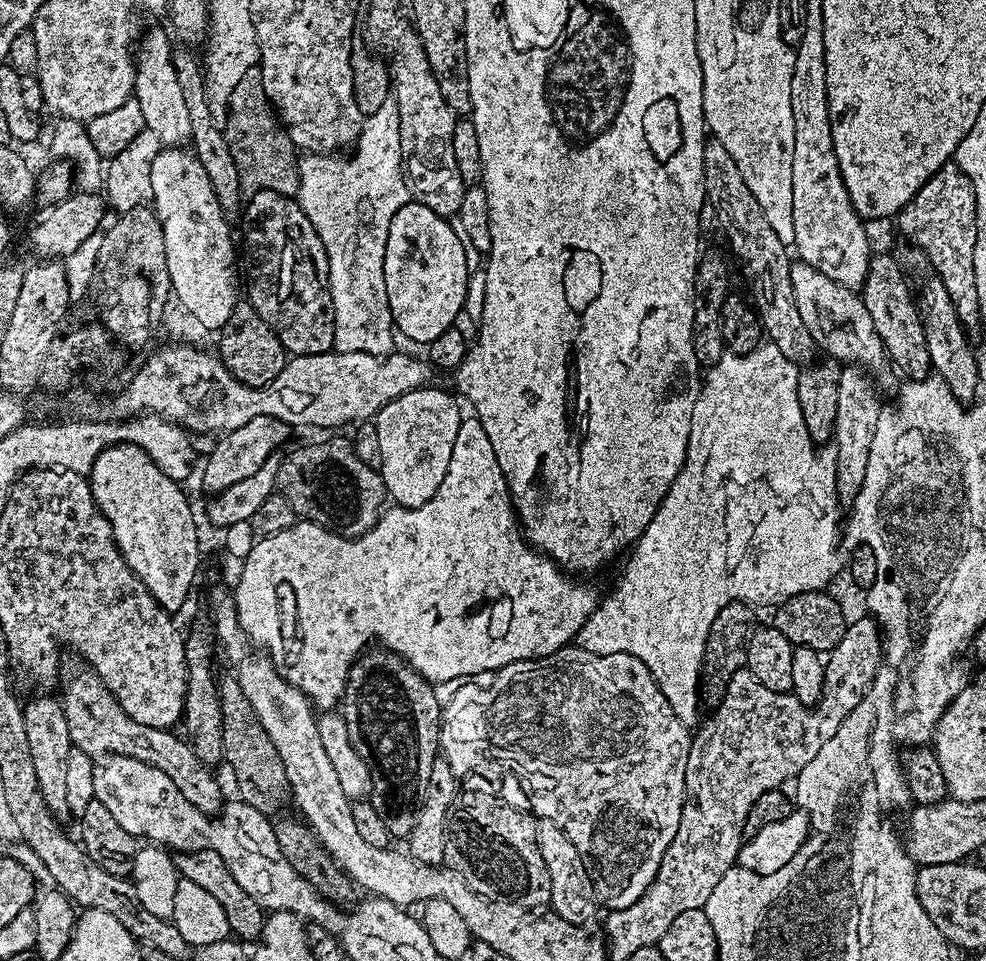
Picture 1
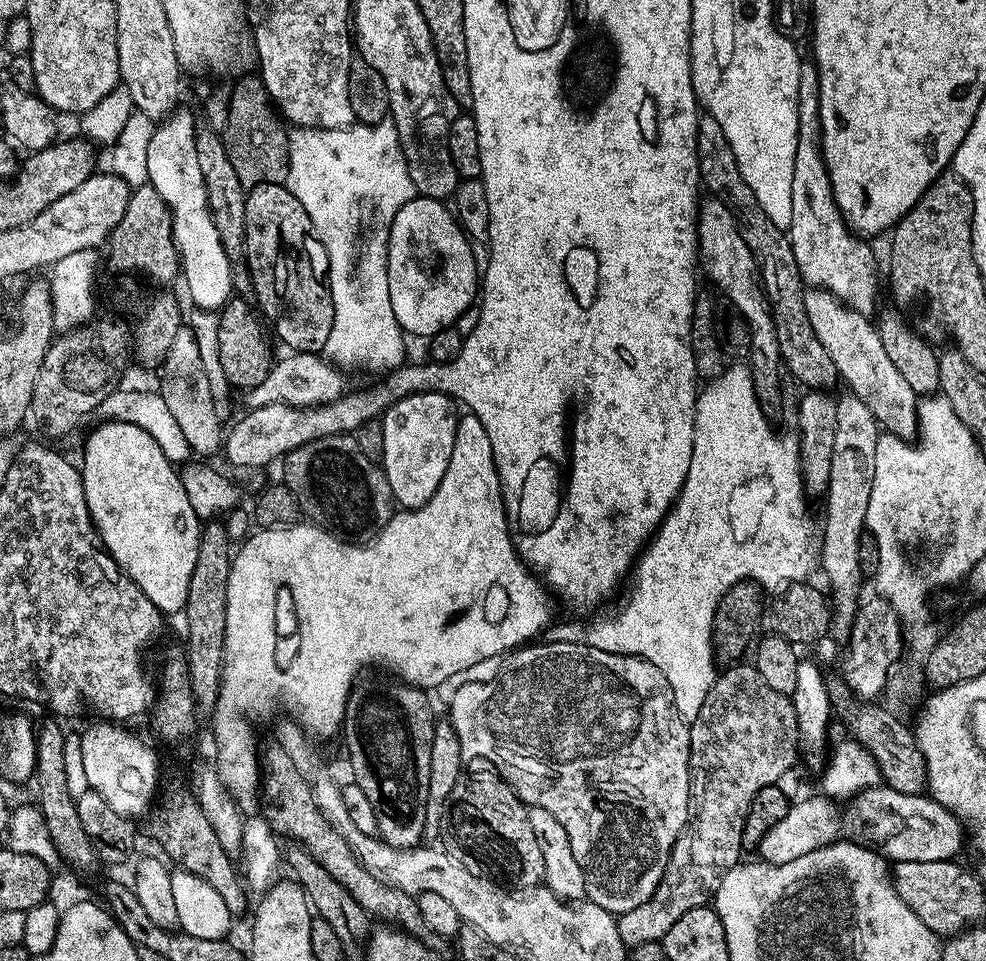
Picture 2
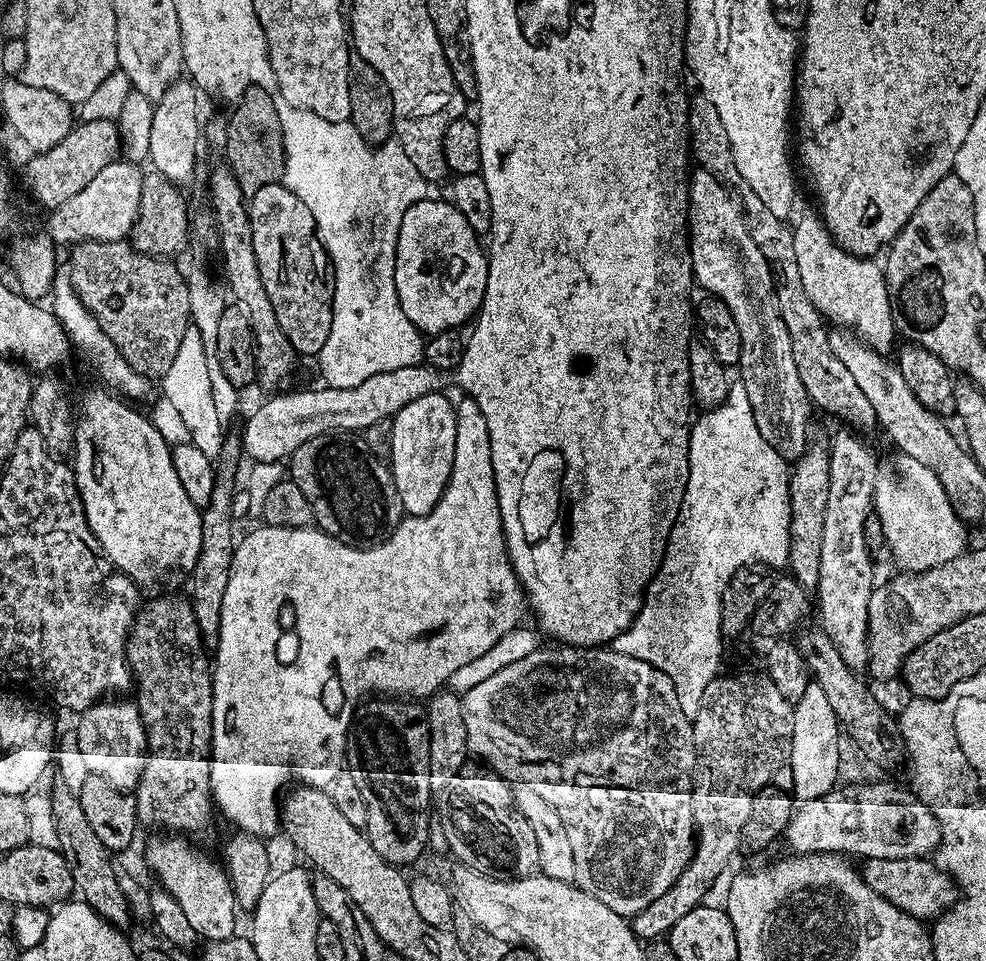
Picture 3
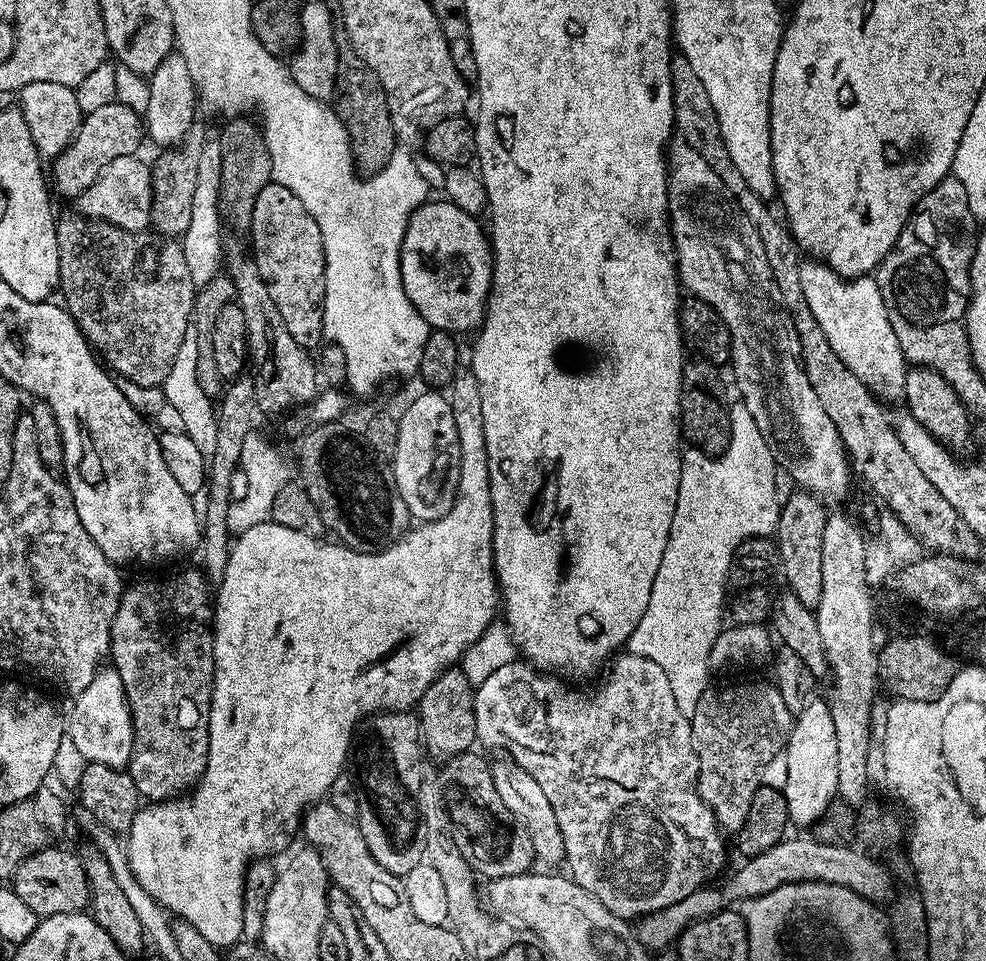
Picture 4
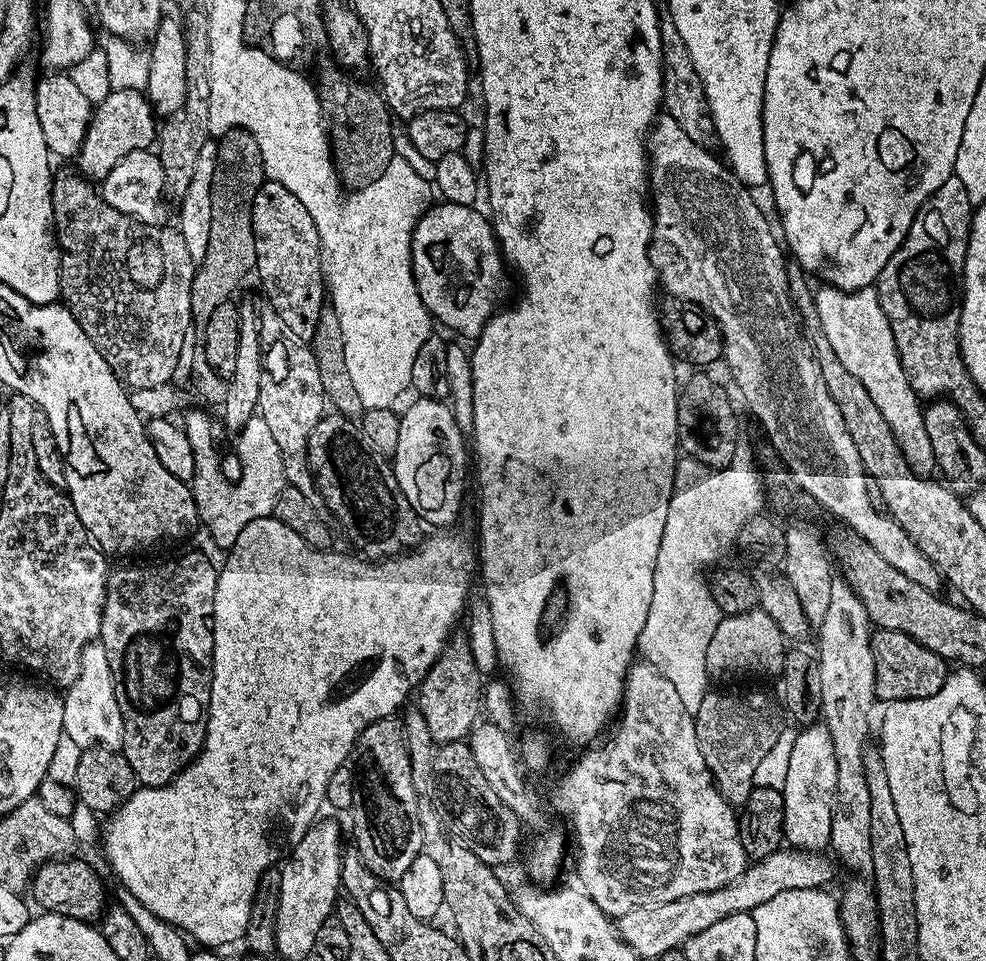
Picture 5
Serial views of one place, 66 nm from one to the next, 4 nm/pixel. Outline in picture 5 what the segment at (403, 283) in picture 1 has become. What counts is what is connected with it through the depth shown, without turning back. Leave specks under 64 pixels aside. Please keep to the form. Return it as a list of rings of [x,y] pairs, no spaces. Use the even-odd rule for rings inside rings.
[[[440,202],[416,221],[410,237],[412,273],[416,289],[437,325],[445,324],[460,336],[479,337],[497,311],[496,295],[506,261],[491,219],[466,204]]]

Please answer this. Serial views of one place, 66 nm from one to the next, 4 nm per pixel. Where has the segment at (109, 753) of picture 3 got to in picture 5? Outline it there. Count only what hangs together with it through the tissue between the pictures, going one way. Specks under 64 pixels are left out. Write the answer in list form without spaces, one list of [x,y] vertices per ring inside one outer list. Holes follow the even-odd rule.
[[[99,642],[87,644],[82,650],[78,678],[74,678],[74,682],[63,693],[62,699],[64,735],[74,738],[80,748],[123,745],[124,727],[122,714],[118,710],[118,698],[114,698],[114,674],[110,674],[106,650]]]

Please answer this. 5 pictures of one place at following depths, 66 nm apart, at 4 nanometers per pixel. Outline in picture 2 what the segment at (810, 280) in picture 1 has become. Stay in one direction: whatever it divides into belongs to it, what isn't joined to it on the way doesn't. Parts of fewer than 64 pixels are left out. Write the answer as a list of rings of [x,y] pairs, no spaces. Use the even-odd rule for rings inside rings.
[[[807,289],[804,293],[807,318],[814,334],[834,361],[839,377],[848,384],[851,395],[866,402],[871,413],[889,435],[913,441],[919,433],[918,394],[912,391],[898,366],[887,355],[879,338],[875,323],[869,318],[846,307],[836,296],[824,289]]]

